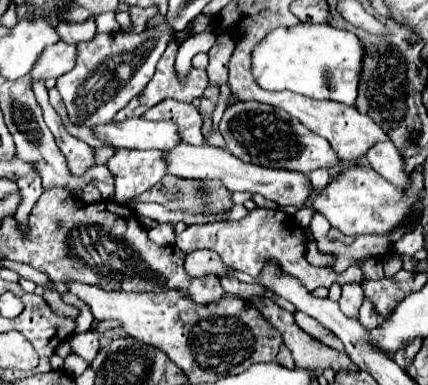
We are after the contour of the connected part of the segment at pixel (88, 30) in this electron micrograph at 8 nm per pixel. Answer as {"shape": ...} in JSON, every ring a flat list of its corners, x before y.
{"shape":[[89,17,83,23,59,23,57,31,61,33,61,39,67,43,81,43,95,35,95,19]]}

